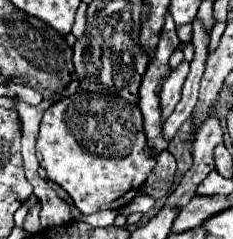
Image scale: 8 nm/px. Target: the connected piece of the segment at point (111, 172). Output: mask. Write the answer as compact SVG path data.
M79 91L51 105L43 115L41 129L37 135L39 165L47 171L47 177L53 183L61 185L69 193L75 207L85 215L103 209L121 209L133 201L133 197L143 187L147 175L155 167L155 161L151 161L151 157L145 155L143 149L145 149L143 117L137 103L129 103L123 97L101 95L91 91Z

